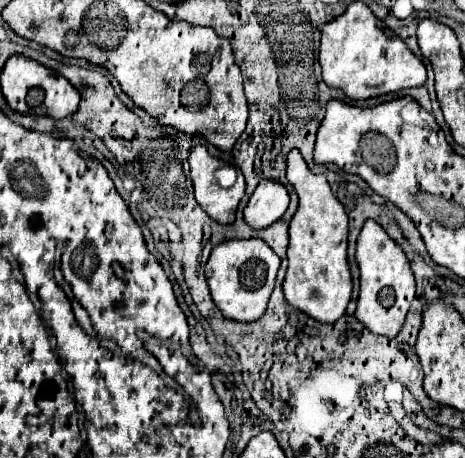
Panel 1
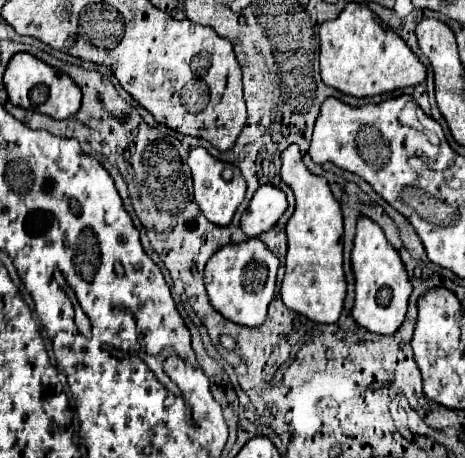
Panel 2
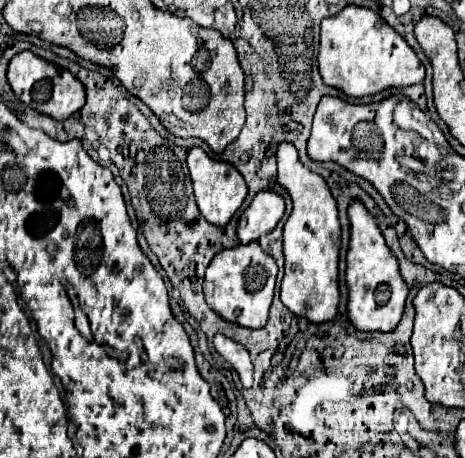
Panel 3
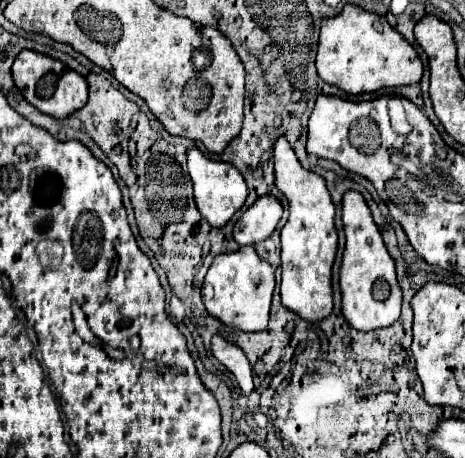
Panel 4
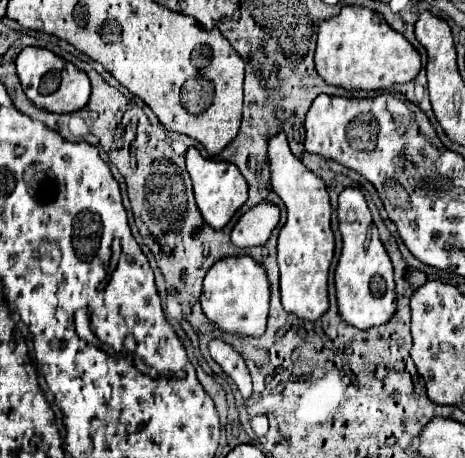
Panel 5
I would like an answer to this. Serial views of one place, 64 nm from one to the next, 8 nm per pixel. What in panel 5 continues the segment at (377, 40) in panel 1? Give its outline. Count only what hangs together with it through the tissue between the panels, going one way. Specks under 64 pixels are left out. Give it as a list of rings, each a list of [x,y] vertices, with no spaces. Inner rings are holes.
[[[344,6],[338,16],[328,18],[320,24],[314,64],[316,64],[316,72],[328,84],[334,84],[346,90],[384,90],[392,84],[404,84],[414,80],[416,74],[420,72],[420,54],[400,32],[388,26],[382,14],[362,6]]]

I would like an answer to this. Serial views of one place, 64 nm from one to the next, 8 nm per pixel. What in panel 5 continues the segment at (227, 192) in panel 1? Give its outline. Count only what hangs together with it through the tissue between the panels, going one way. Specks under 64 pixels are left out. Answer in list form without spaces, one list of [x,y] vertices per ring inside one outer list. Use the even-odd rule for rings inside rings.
[[[190,148],[186,152],[186,170],[192,178],[194,184],[194,196],[196,196],[196,206],[202,214],[202,218],[216,230],[224,228],[234,212],[246,202],[248,196],[248,184],[240,170],[230,164],[230,162],[220,162],[220,160],[208,160],[204,158],[196,148]]]

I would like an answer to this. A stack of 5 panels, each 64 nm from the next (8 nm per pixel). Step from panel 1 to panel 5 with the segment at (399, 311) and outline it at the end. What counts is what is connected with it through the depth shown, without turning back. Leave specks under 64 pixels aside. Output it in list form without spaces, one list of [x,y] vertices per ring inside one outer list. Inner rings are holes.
[[[346,188],[338,198],[338,228],[342,234],[342,254],[334,270],[336,302],[342,320],[360,330],[380,326],[390,320],[396,310],[392,262],[378,238],[378,230],[370,218],[366,198],[356,188]]]

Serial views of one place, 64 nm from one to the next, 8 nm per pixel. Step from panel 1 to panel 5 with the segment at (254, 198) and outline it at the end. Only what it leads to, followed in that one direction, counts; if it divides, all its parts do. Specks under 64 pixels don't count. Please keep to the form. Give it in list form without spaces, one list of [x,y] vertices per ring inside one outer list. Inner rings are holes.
[[[264,202],[256,208],[250,208],[246,214],[240,216],[232,230],[232,244],[238,248],[262,246],[270,238],[272,230],[280,220],[280,208]]]

